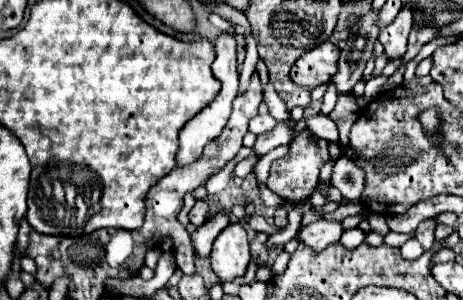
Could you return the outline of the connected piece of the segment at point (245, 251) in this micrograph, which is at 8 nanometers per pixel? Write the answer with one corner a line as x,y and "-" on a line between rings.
229,224
215,240
211,252
211,266
215,276
225,280
235,280
245,276
249,266
249,240
247,232
239,224

